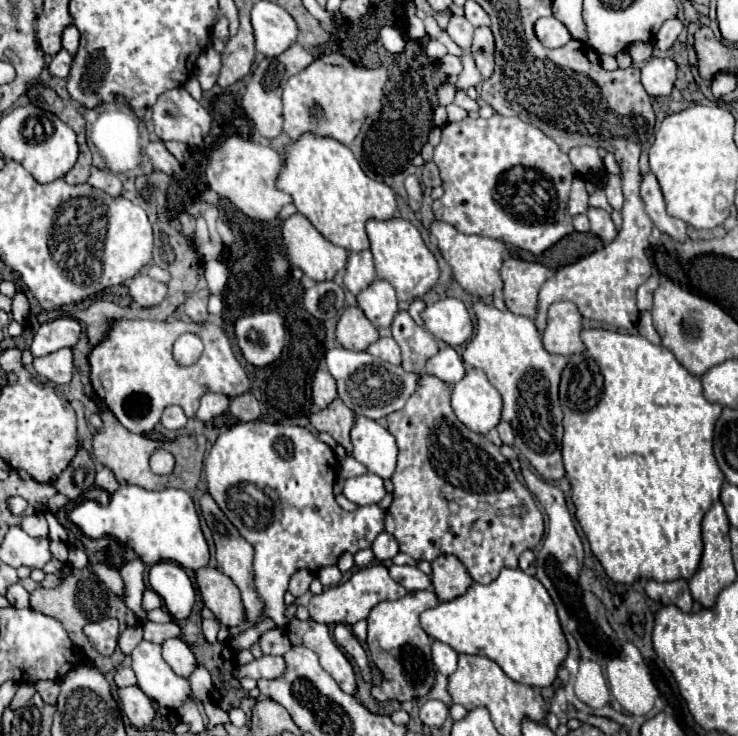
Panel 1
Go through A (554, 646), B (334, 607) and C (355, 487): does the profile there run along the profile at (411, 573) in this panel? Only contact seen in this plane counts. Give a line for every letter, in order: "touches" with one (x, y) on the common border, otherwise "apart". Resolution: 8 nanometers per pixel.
A: apart
B: touches (394, 579)
C: apart

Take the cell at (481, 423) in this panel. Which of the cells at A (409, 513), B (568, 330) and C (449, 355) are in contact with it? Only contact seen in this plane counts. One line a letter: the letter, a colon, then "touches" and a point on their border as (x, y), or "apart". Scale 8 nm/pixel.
A: touches (459, 419)
B: apart
C: touches (461, 378)

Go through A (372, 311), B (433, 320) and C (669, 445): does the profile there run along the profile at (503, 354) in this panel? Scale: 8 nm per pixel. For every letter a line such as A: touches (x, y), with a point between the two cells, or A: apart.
A: apart
B: touches (473, 326)
C: touches (561, 420)

